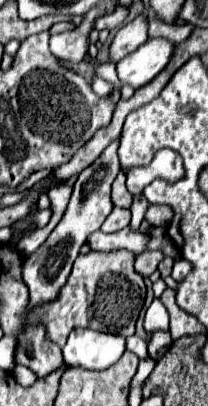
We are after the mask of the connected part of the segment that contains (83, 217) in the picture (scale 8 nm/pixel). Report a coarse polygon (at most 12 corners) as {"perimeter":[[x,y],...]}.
{"perimeter":[[115,139],[75,181],[49,239],[25,259],[29,309],[51,303],[111,213]]}

